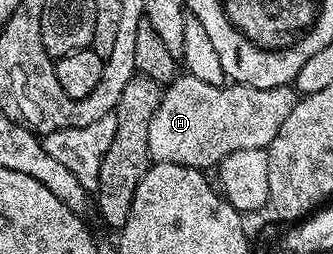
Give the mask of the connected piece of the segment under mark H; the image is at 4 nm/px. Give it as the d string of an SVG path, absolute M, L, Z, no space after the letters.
M188 73L179 74L174 82L163 90L160 105L156 113L152 113L152 125L148 125L148 149L151 160L154 163L214 169L220 160L228 157L228 153L236 153L236 149L265 149L269 147L272 137L280 133L280 125L288 121L288 113L292 113L299 98L298 92L290 85L256 89L231 82L221 87L208 85L205 81L200 81L200 77L192 77Z

